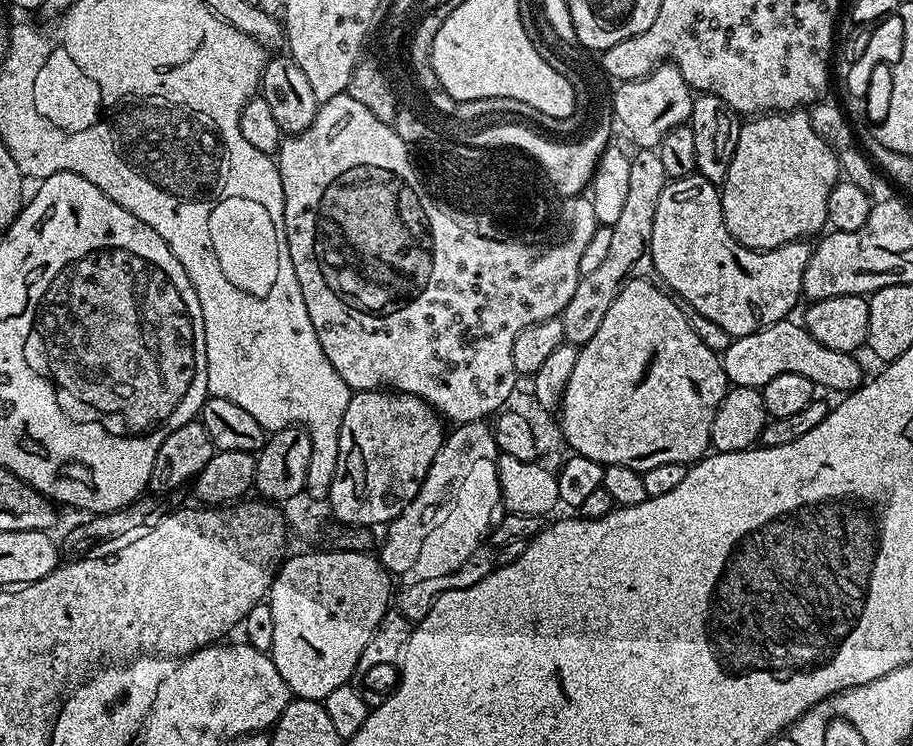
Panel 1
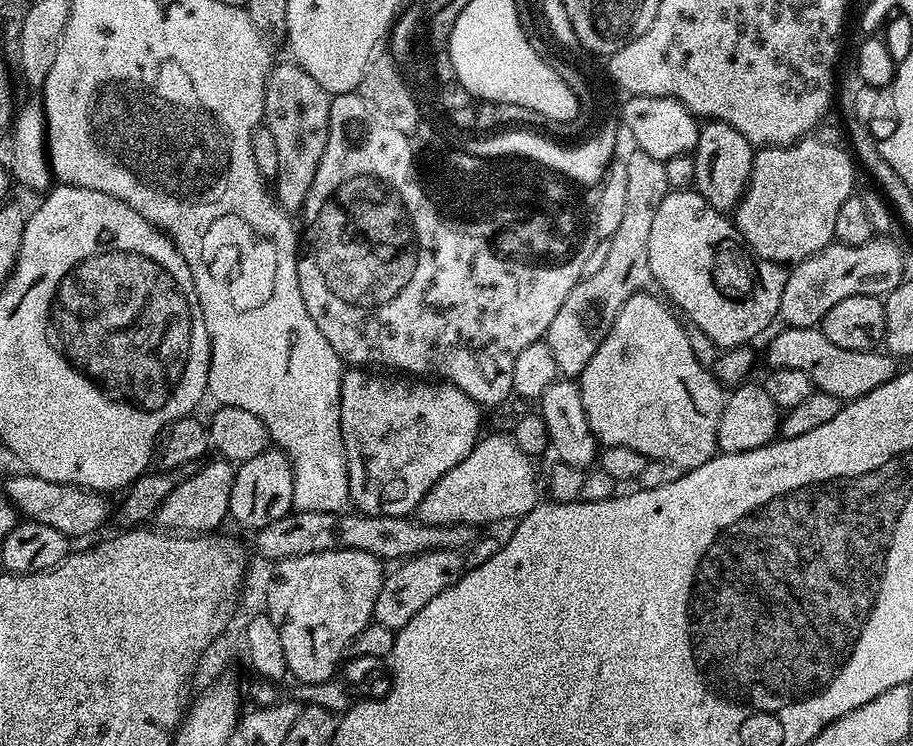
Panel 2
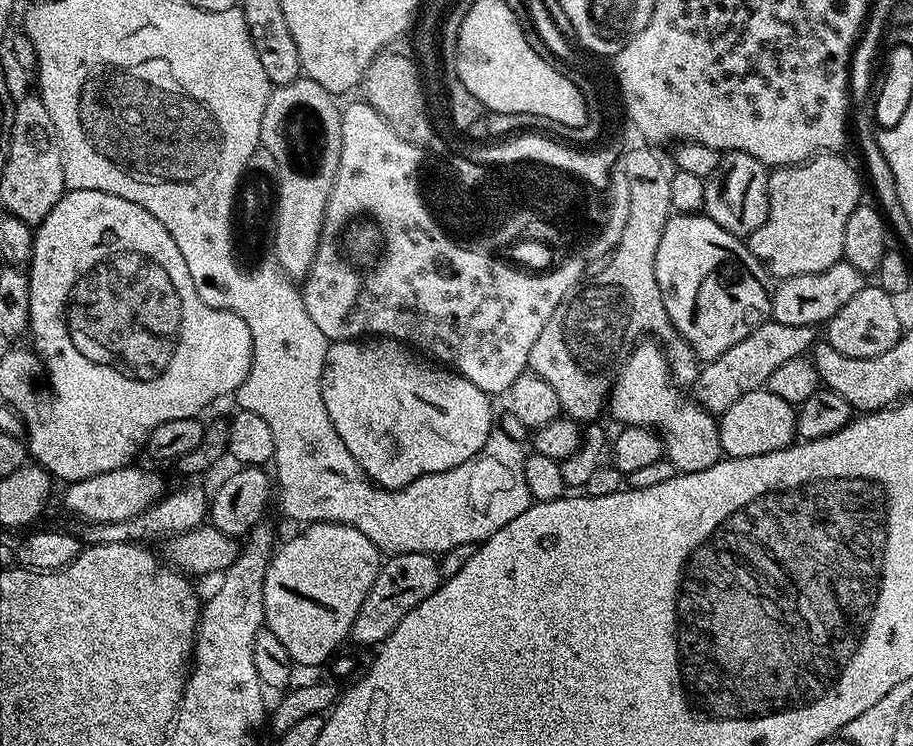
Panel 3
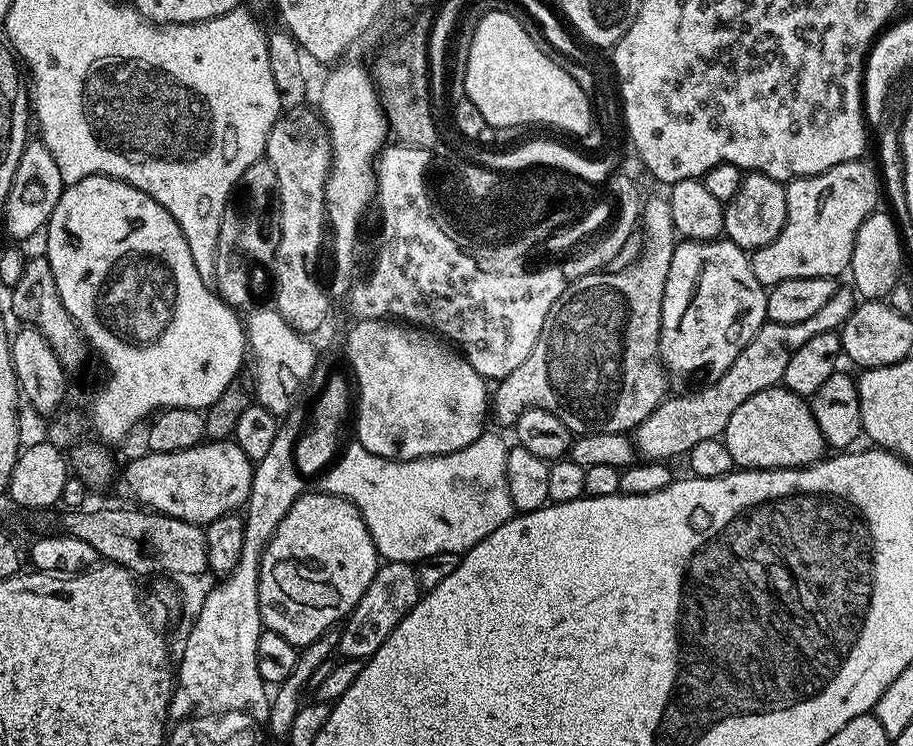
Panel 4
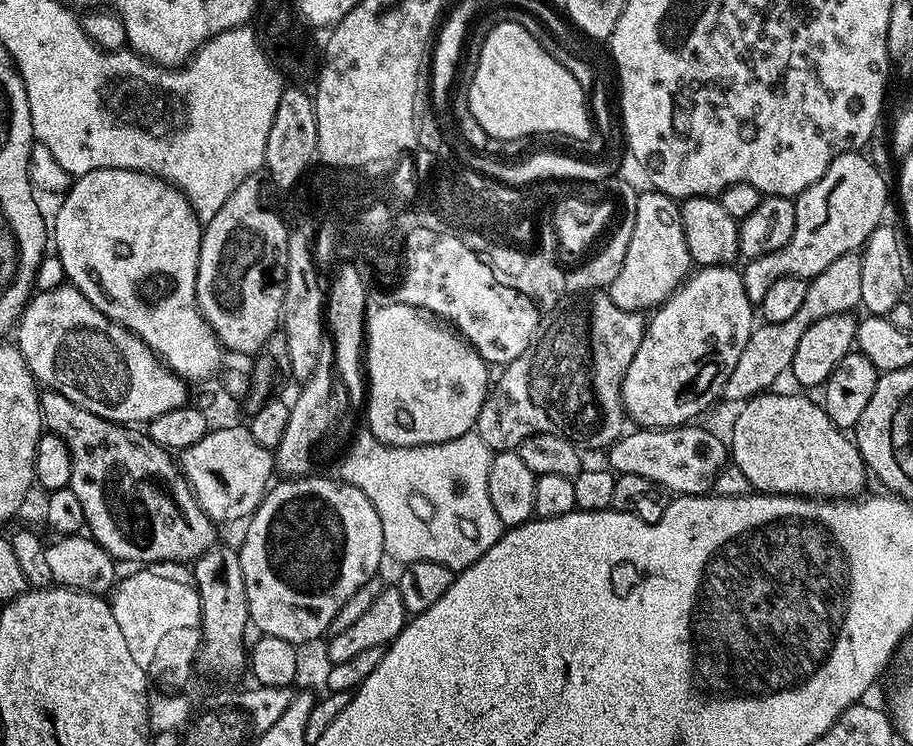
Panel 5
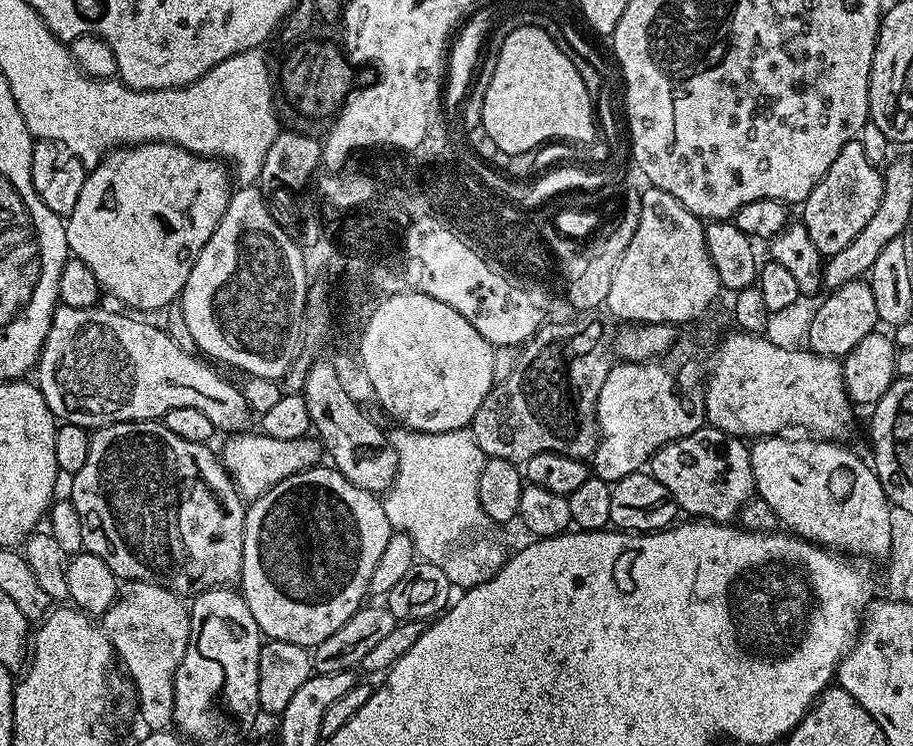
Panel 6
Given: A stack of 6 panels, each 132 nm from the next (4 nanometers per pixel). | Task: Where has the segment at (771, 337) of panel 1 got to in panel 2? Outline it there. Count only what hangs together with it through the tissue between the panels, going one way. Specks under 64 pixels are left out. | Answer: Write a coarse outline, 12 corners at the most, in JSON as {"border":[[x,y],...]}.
{"border":[[819,327],[768,344],[767,367],[802,370],[842,402],[890,382],[883,351],[842,350]]}

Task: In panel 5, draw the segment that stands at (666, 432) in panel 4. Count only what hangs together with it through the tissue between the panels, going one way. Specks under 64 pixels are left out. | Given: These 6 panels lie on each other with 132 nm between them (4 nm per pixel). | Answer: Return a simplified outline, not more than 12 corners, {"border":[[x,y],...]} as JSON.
{"border":[[856,252],[820,268],[786,322],[753,327],[724,384],[747,402],[791,369],[802,334],[861,307]]}

